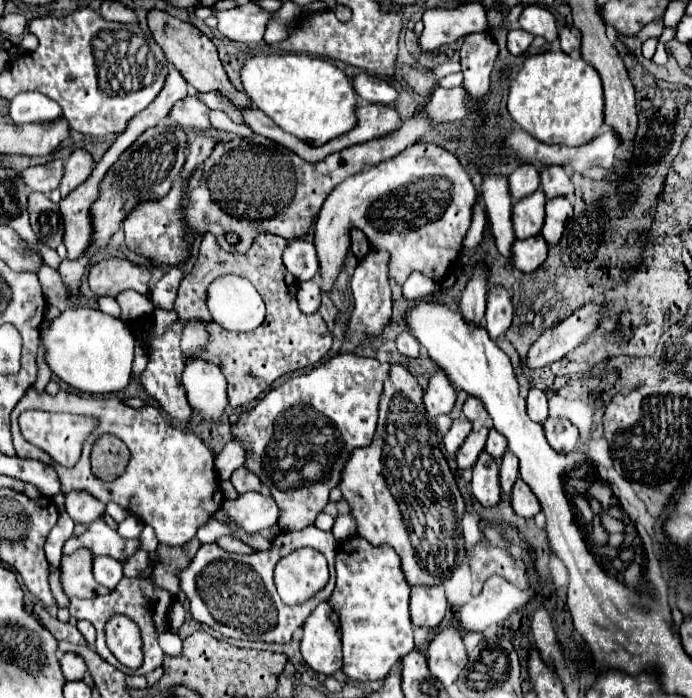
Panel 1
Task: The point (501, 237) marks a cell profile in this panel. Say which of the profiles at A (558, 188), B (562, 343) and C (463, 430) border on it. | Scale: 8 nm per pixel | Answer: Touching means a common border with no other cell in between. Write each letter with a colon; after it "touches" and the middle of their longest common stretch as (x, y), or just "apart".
A: apart
B: apart
C: apart

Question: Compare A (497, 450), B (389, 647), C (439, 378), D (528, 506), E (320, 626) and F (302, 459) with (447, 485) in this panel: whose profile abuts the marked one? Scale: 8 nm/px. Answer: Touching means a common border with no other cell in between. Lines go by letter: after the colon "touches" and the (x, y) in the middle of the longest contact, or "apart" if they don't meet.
A: apart
B: touches (393, 550)
C: touches (424, 407)
D: apart
E: apart
F: touches (375, 428)

